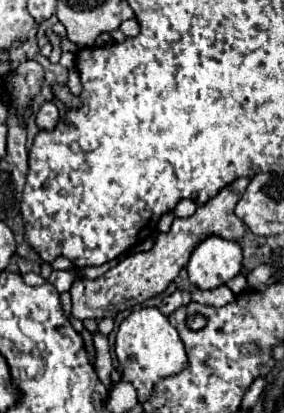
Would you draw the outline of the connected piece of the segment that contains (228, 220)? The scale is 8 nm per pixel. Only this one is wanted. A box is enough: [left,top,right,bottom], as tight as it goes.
[70,177,250,321]

